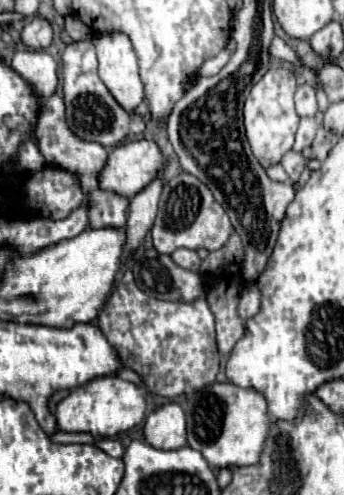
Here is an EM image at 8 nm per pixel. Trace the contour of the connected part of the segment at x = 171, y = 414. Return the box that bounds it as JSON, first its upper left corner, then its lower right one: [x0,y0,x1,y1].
[146,403,186,449]

